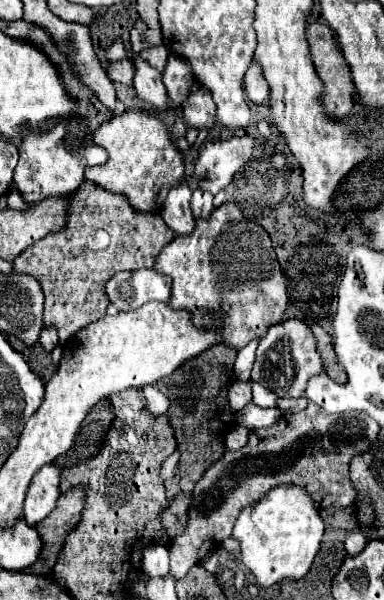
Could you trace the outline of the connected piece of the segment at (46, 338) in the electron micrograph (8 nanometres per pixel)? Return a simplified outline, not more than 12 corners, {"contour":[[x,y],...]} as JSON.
{"contour":[[55,328],[43,330],[39,342],[47,352],[57,346]]}

